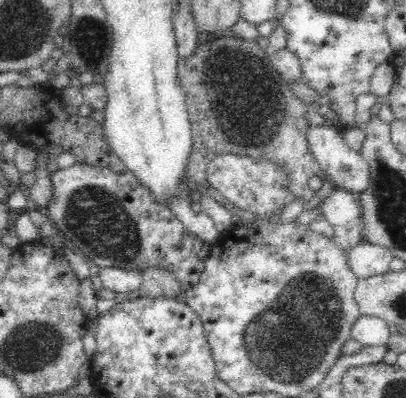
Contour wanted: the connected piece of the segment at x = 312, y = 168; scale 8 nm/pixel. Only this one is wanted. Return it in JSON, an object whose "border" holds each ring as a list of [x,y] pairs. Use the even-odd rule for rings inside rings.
{"border":[[[232,30],[223,31],[218,36],[202,36],[197,41],[197,47],[193,49],[193,53],[189,53],[187,57],[178,58],[178,76],[181,87],[185,90],[186,106],[192,125],[192,153],[186,177],[199,186],[202,196],[207,195],[215,199],[234,216],[243,215],[243,210],[239,210],[218,194],[207,180],[208,164],[216,156],[227,153],[249,156],[253,159],[269,159],[281,166],[289,177],[289,194],[292,200],[301,200],[306,210],[321,206],[322,202],[335,190],[335,186],[320,169],[309,149],[308,131],[311,125],[306,113],[311,105],[293,94],[290,84],[283,79],[281,73],[267,58],[262,42],[243,39],[232,33]]]}

